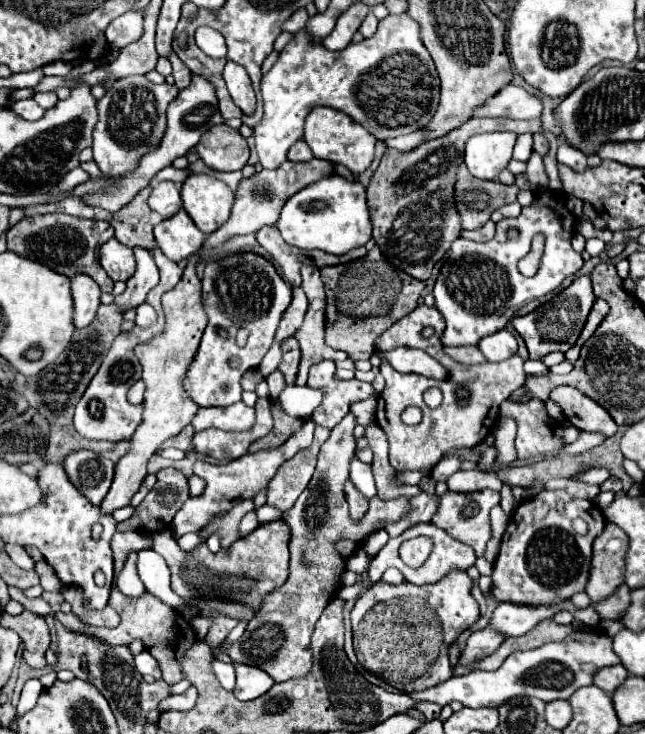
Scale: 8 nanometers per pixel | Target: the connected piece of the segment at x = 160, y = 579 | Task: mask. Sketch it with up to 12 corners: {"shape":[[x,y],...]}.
{"shape":[[152,549],[138,551],[144,587],[174,609],[192,607],[170,589],[170,569]]}

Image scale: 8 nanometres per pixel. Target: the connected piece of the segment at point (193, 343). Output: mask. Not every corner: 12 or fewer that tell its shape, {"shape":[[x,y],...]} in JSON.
{"shape":[[200,255],[164,293],[164,333],[136,347],[144,419],[102,513],[130,505],[146,463],[198,413],[182,389],[208,317]]}

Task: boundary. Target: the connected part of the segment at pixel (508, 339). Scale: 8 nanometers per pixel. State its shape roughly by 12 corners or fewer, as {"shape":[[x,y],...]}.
{"shape":[[508,329],[482,339],[478,349],[488,361],[506,361],[518,353]]}

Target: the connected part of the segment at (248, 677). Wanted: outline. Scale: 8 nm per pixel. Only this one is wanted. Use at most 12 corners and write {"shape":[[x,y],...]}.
{"shape":[[236,665],[236,699],[252,701],[274,679],[262,669]]}

